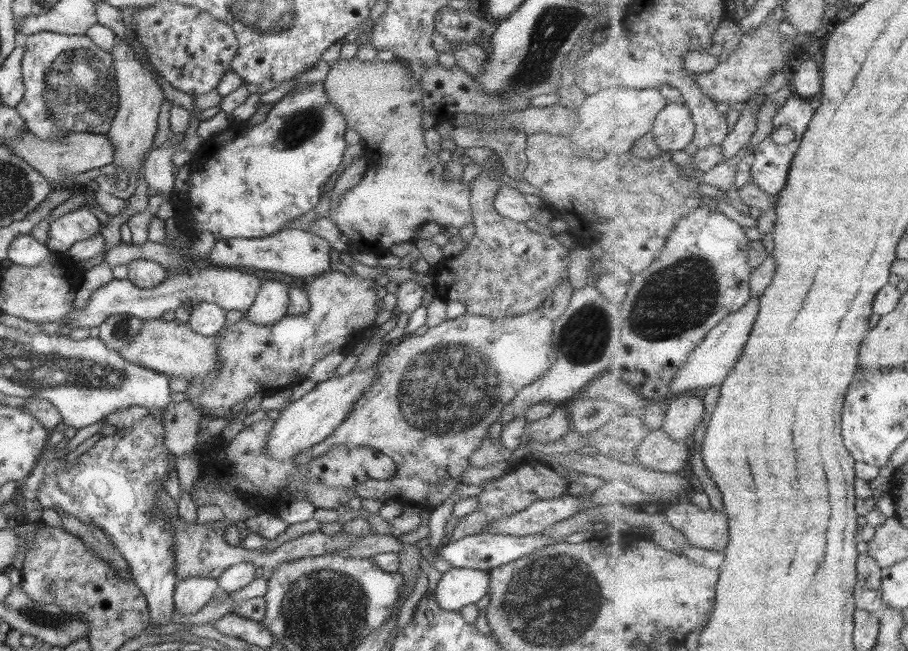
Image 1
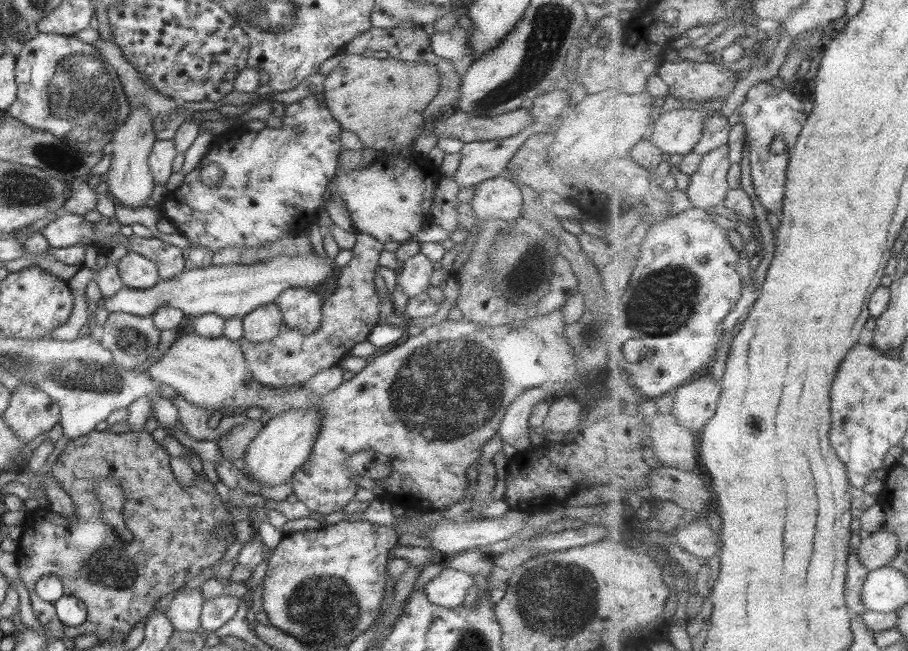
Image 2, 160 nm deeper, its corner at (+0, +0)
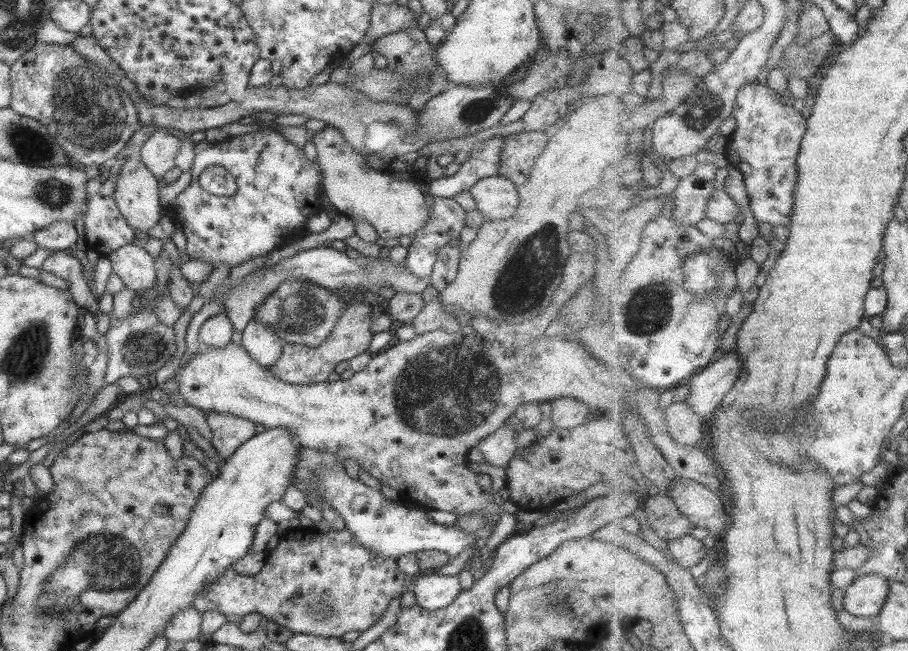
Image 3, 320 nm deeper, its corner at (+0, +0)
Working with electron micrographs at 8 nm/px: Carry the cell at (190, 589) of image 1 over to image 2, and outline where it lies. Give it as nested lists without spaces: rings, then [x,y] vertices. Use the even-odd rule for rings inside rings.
[[[196,587],[193,590],[178,592],[164,613],[174,631],[196,633],[197,627],[200,626],[202,605],[201,591]]]

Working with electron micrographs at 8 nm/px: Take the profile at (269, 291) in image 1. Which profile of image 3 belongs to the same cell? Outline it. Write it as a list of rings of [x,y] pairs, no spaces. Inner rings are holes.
[[[253,317],[241,333],[240,345],[258,366],[266,369],[277,361],[285,343],[277,338],[268,326]]]

